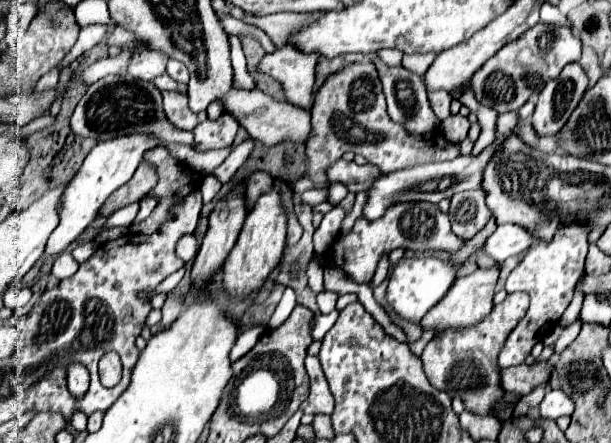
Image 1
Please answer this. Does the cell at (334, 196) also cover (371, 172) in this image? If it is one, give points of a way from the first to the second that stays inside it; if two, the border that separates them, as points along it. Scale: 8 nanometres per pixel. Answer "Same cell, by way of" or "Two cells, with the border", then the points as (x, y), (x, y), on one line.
Two cells, with the border (328, 182), (342, 182), (343, 184), (345, 184), (345, 186), (347, 186), (349, 192)

